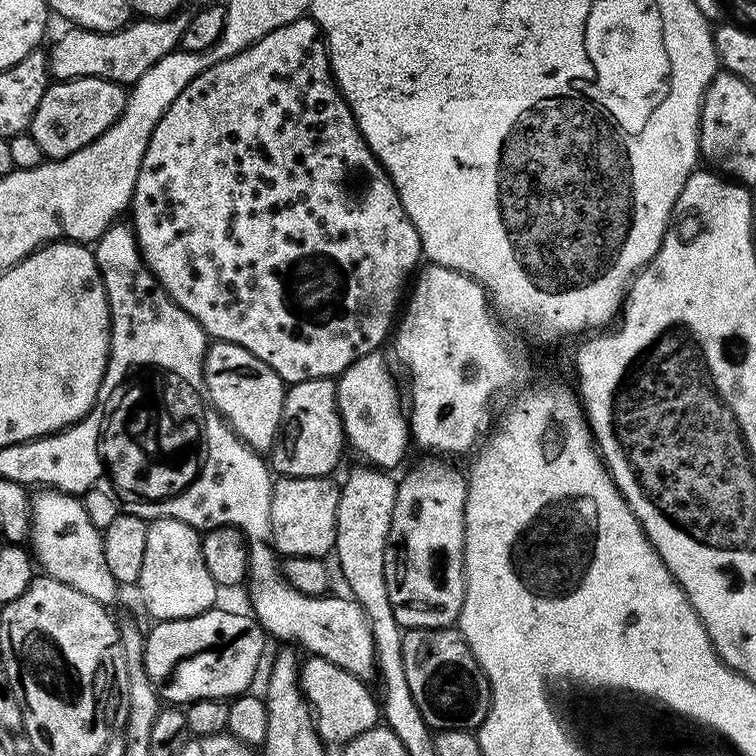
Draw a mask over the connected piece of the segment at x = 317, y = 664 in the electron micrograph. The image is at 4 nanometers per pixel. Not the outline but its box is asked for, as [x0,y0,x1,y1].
[300,655,382,746]

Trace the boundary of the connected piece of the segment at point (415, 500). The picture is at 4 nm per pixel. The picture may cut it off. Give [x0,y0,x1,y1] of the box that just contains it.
[386,458,468,628]

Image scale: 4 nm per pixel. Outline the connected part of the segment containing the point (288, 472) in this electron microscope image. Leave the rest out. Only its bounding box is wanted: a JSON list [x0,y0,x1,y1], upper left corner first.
[270,377,346,478]

